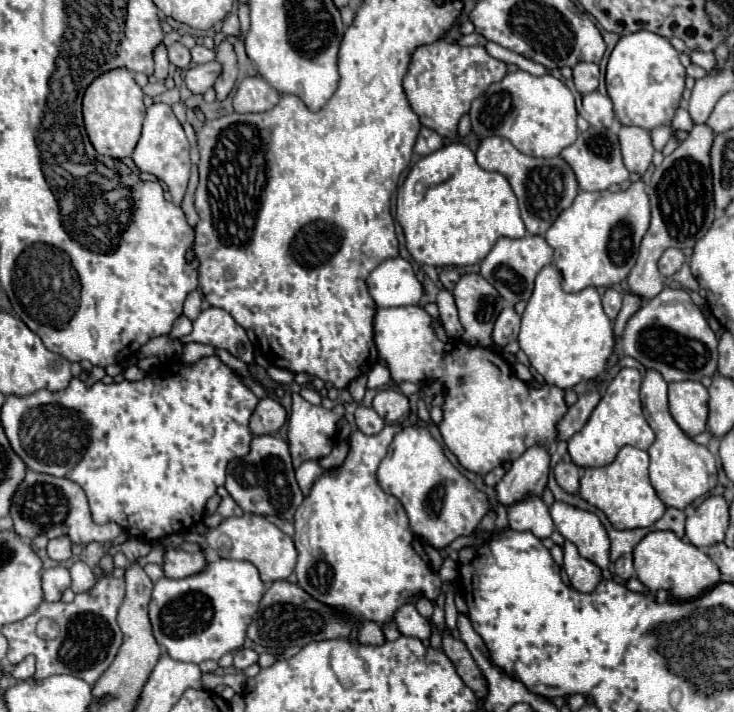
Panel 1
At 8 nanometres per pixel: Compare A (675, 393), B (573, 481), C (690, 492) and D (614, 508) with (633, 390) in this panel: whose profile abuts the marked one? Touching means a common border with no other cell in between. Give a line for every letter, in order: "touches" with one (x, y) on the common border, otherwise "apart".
A: apart
B: touches (576, 464)
C: touches (643, 414)
D: touches (615, 456)

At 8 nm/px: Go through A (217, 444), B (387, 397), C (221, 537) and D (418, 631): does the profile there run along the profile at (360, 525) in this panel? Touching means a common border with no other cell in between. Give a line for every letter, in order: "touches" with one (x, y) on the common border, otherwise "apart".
A: apart
B: touches (400, 421)
C: touches (296, 551)
D: touches (399, 607)

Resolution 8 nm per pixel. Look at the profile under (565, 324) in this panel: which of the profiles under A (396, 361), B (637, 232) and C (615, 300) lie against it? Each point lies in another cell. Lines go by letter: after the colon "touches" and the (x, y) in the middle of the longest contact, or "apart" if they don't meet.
A: touches (554, 385)
B: touches (572, 292)
C: touches (606, 313)

